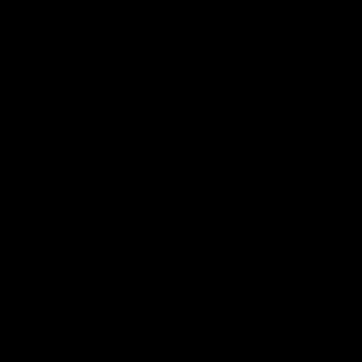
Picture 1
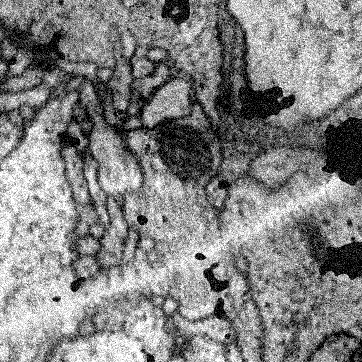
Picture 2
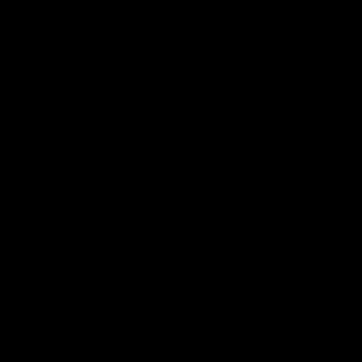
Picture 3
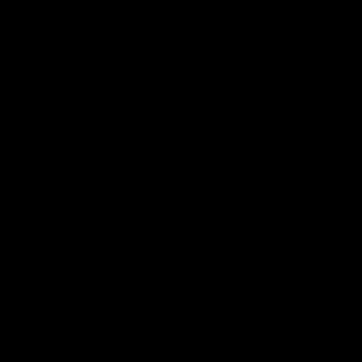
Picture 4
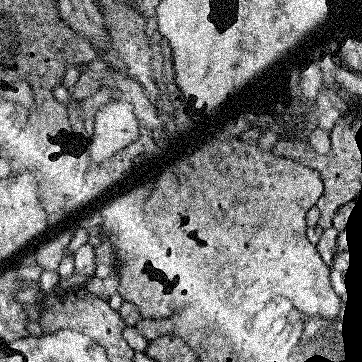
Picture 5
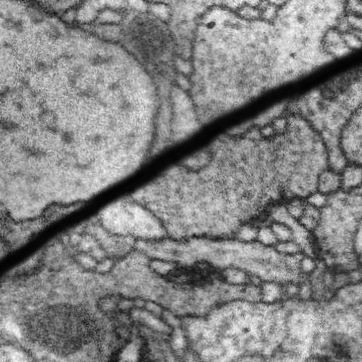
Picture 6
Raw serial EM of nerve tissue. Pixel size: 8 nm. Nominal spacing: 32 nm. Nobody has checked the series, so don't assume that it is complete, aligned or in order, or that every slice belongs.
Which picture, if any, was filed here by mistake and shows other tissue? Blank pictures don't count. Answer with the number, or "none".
none

